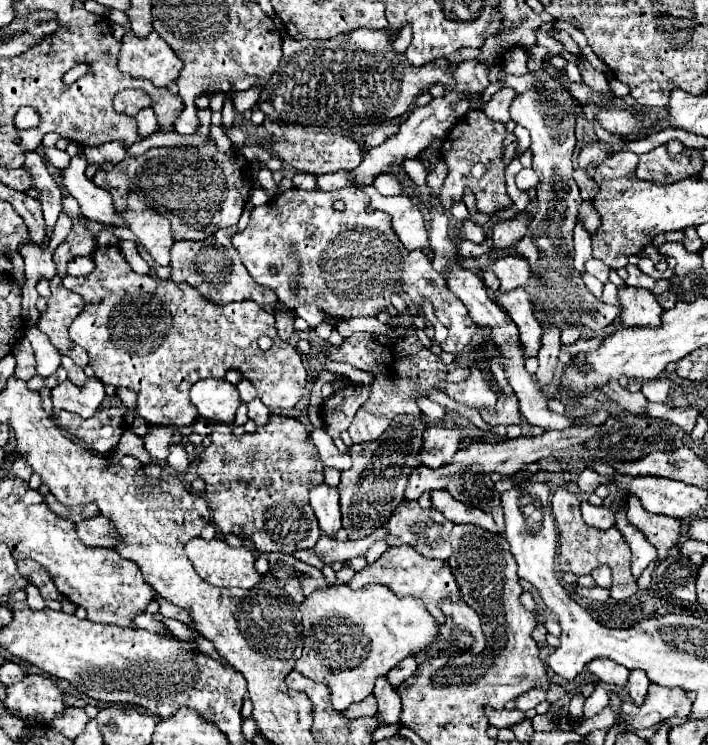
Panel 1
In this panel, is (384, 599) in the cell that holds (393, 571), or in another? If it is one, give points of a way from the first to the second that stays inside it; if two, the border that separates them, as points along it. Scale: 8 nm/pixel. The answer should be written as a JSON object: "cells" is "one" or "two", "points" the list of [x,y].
{"cells":"two","points":[[347,584],[350,588],[359,590],[367,586],[367,583],[380,583],[388,587],[396,596],[415,596],[422,600],[428,612],[435,619]]}

